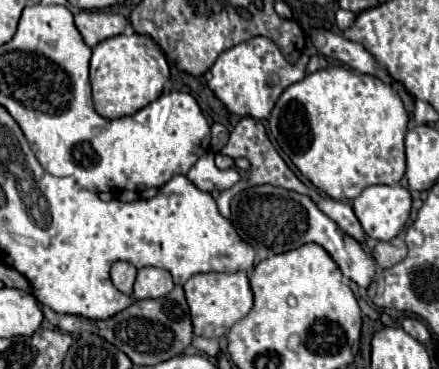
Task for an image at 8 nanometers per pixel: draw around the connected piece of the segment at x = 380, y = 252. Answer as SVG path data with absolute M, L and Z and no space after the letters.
M395 237L391 241L379 241L373 249L373 259L381 269L393 267L395 263L407 257L407 245L403 237Z

